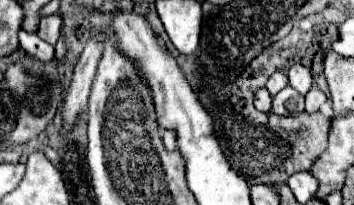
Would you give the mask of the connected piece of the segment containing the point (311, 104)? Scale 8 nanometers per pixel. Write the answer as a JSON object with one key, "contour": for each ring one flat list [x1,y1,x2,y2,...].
{"contour":[[313,86,313,88,309,90,309,94,305,96,305,112,309,112,309,114,317,112,325,100,327,100,327,98,325,98,325,94,319,90,319,86]]}

